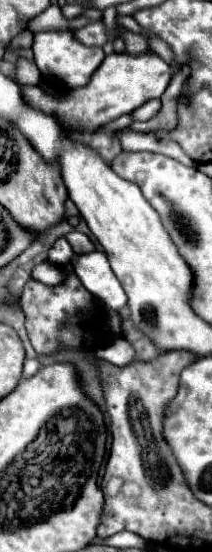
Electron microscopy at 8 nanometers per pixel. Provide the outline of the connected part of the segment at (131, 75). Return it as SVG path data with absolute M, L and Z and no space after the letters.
M144 51L138 55L130 53L110 53L102 65L94 71L90 83L80 89L64 93L60 99L46 95L40 87L24 87L26 99L34 103L34 107L42 107L42 111L50 111L62 119L66 127L86 127L96 129L98 125L110 123L118 119L120 115L132 113L140 105L144 105L150 99L162 97L166 91L174 71L168 63L164 63L162 57L158 57L154 51Z

